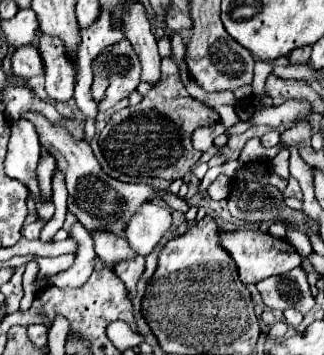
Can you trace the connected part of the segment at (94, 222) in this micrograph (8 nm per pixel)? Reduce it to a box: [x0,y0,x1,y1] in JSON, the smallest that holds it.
[22,113,188,235]

